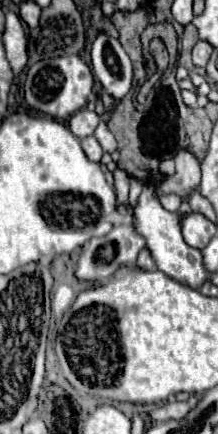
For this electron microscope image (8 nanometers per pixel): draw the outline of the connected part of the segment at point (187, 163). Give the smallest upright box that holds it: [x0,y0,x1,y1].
[161,148,201,200]

